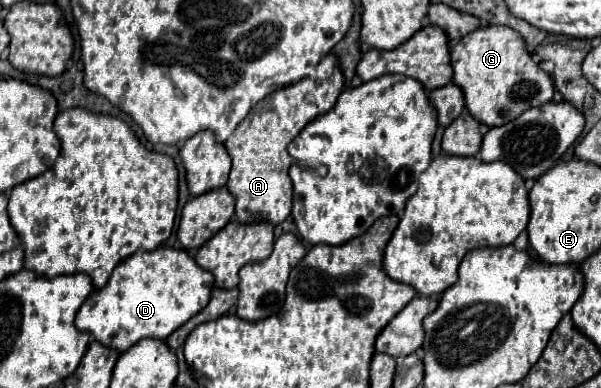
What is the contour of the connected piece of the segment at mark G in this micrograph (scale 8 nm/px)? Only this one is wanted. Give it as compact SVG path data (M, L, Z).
M484 26L450 48L454 76L452 82L462 88L468 112L486 126L502 126L522 112L546 104L554 96L550 74L538 68L524 48L524 40L506 26Z

